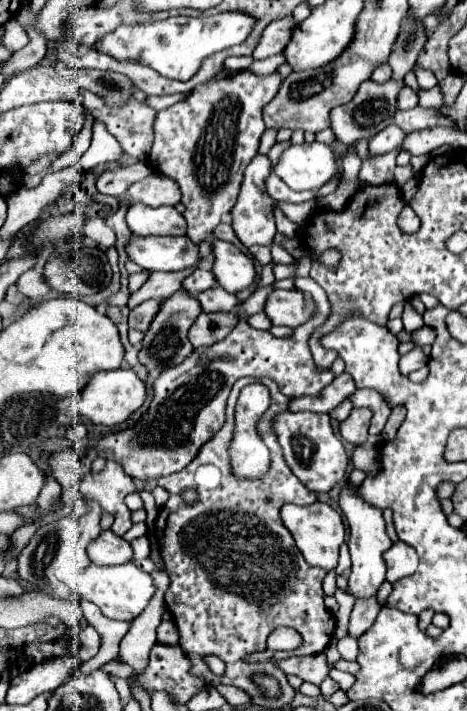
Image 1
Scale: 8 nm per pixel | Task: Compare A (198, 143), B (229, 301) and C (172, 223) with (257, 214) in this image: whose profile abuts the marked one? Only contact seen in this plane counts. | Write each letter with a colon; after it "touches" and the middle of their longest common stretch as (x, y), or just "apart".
A: touches (241, 184)
B: apart
C: apart

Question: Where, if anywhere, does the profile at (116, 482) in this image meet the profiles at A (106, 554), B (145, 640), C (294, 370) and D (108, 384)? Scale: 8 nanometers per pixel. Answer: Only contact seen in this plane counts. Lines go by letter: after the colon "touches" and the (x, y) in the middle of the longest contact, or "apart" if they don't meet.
A: touches (115, 534)
B: apart
C: touches (122, 468)
D: apart

